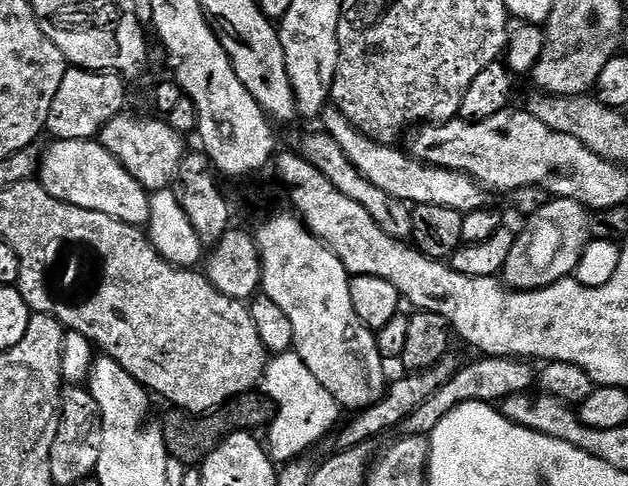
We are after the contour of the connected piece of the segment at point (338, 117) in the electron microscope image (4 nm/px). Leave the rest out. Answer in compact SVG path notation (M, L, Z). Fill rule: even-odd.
M330 105L320 116L321 126L326 134L338 142L340 149L356 165L356 169L372 185L382 189L407 205L444 205L448 209L456 209L463 213L479 211L487 206L486 195L481 183L471 179L462 171L449 171L443 167L433 167L431 163L421 163L418 159L411 159L405 150L397 146L380 143L376 139L369 139L365 133L358 131L344 117L344 113L337 107Z

